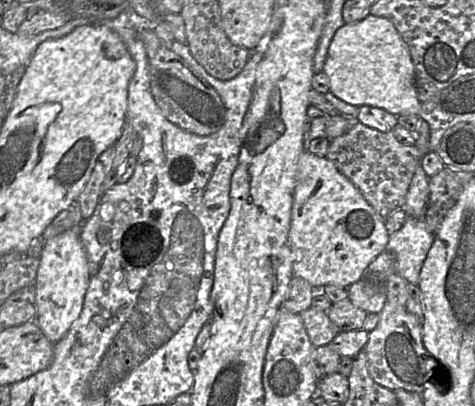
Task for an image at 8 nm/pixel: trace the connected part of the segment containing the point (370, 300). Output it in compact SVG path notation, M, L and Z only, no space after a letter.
M362 278L351 284L347 291L352 304L367 313L379 314L387 301L384 285L375 284L368 279Z

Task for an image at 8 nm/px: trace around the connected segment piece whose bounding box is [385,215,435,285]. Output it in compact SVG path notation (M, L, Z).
M410 215L407 216L401 229L389 235L385 250L394 254L396 258L396 273L410 284L418 285L421 268L434 239L435 233L428 230L425 220L417 219Z

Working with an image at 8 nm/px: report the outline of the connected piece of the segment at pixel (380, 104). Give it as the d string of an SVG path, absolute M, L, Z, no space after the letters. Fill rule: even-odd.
M369 14L359 22L340 27L329 45L323 72L329 78L329 91L350 105L377 107L396 116L419 116L421 102L415 88L411 55L387 18Z

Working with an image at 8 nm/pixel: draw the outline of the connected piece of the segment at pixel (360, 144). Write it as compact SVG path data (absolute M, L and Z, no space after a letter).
M356 123L343 135L330 140L325 157L362 192L386 221L393 212L404 208L410 183L423 156L415 145L401 144L392 132L381 132Z

